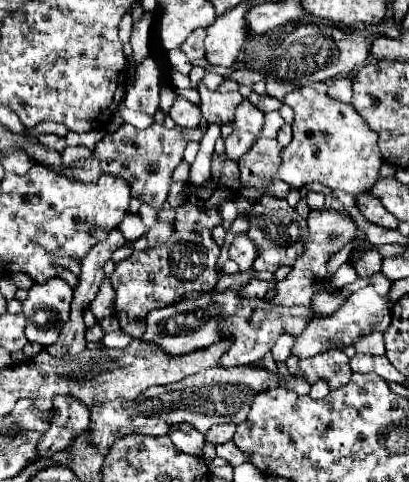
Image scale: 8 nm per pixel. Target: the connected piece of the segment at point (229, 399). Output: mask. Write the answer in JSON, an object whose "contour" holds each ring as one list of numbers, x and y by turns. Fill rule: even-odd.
{"contour":[[237,366,237,368,209,368,199,374,193,374,189,378,183,378,177,384,167,386,153,386,149,388,141,398,129,402,123,398,117,398,113,402,97,404,91,410,91,424,89,432,93,434,93,444,97,450,105,456,105,450,113,444,113,440,123,438,125,434,153,434,153,436,165,436,169,430,167,426,177,422,189,422,199,432,207,434,207,430,213,424,235,424,239,426,245,422,249,408,253,404,253,396,261,392,261,386,265,380,275,378,279,384,285,380,283,376,273,376,265,368,253,370,251,366]]}

